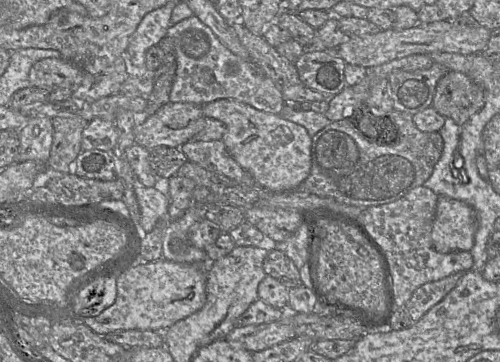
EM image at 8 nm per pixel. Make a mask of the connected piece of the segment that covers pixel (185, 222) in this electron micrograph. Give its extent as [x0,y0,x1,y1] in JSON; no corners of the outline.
[162,205,208,263]

